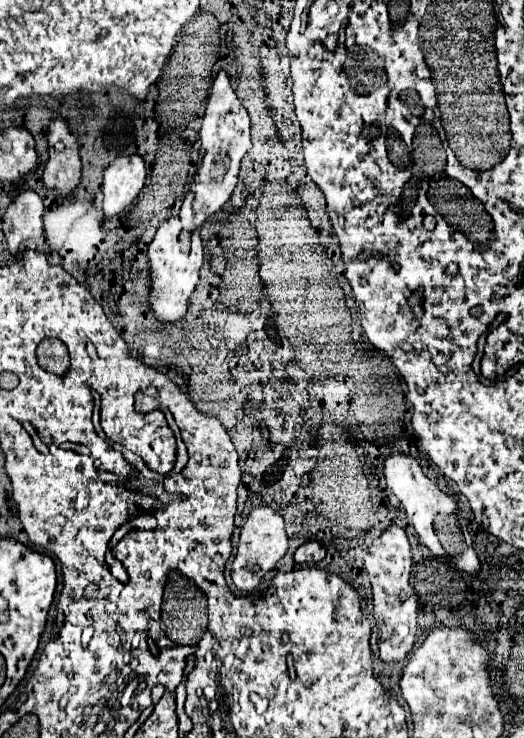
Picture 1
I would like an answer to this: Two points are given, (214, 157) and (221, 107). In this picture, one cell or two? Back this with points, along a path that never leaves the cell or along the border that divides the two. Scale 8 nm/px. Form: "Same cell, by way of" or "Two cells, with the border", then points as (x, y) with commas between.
Same cell, by way of (209, 137)

